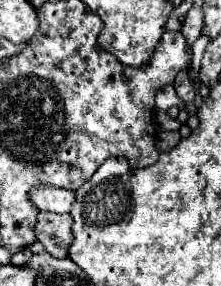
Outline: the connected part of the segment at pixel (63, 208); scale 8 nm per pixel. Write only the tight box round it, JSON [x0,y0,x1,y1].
[31,185,75,213]

